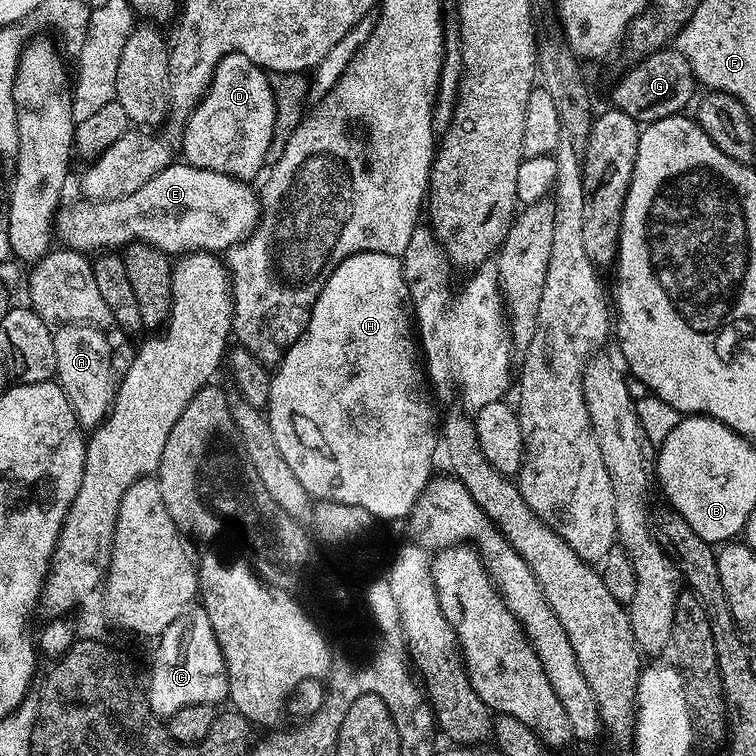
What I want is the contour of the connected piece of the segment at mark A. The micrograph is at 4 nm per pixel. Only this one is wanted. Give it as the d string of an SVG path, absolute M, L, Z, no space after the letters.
M65 324L54 332L55 379L62 386L80 427L95 430L104 423L104 417L112 411L116 398L117 381L112 381L112 352L108 340L99 327L86 324Z

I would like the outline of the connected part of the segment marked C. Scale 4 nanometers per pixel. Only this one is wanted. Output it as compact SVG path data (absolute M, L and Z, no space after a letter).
M196 606L179 616L158 637L156 657L152 660L152 684L147 685L148 701L154 710L154 714L161 718L167 718L178 714L182 706L194 706L195 704L219 705L228 695L228 674L224 671L224 655L220 649L218 638L210 626L210 618L204 613L203 607Z

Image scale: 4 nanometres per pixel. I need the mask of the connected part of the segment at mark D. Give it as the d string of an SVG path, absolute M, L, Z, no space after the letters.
M231 52L218 62L212 75L208 91L204 93L196 109L188 115L188 121L182 125L182 141L184 140L183 159L196 168L209 168L235 180L255 181L260 168L265 167L266 150L270 147L270 138L274 134L274 94L268 81L269 73L260 68L246 54Z

